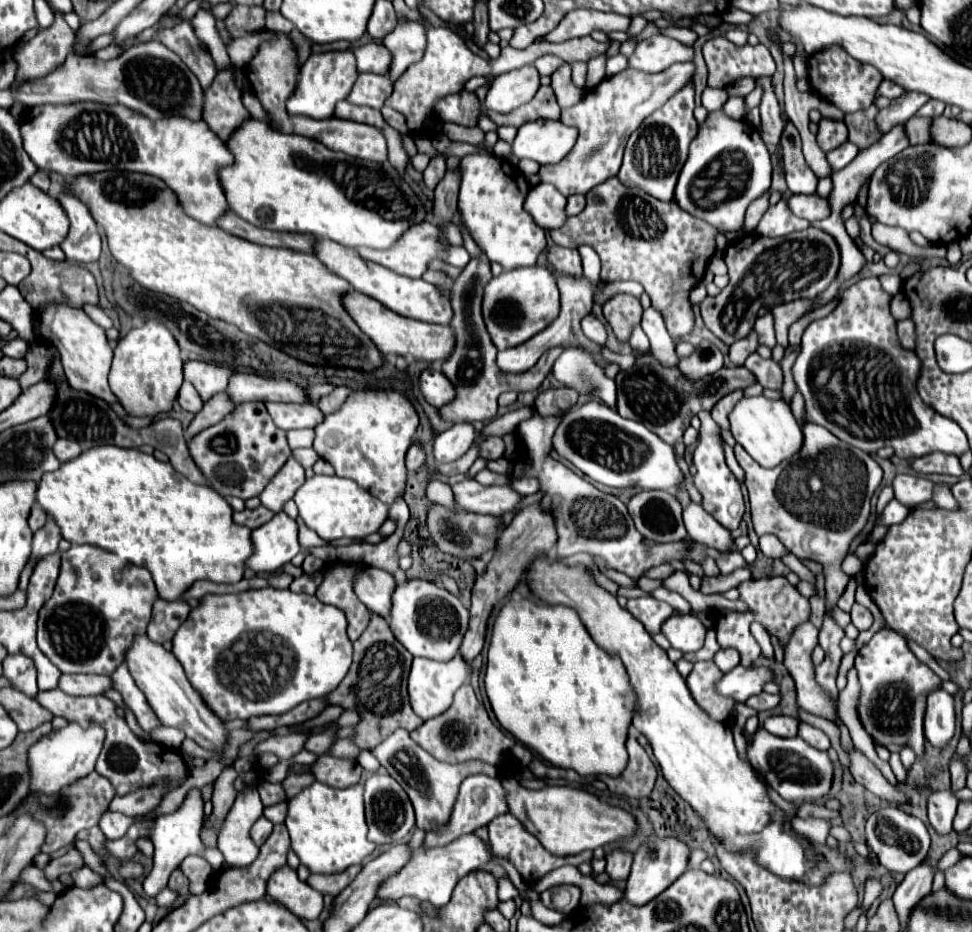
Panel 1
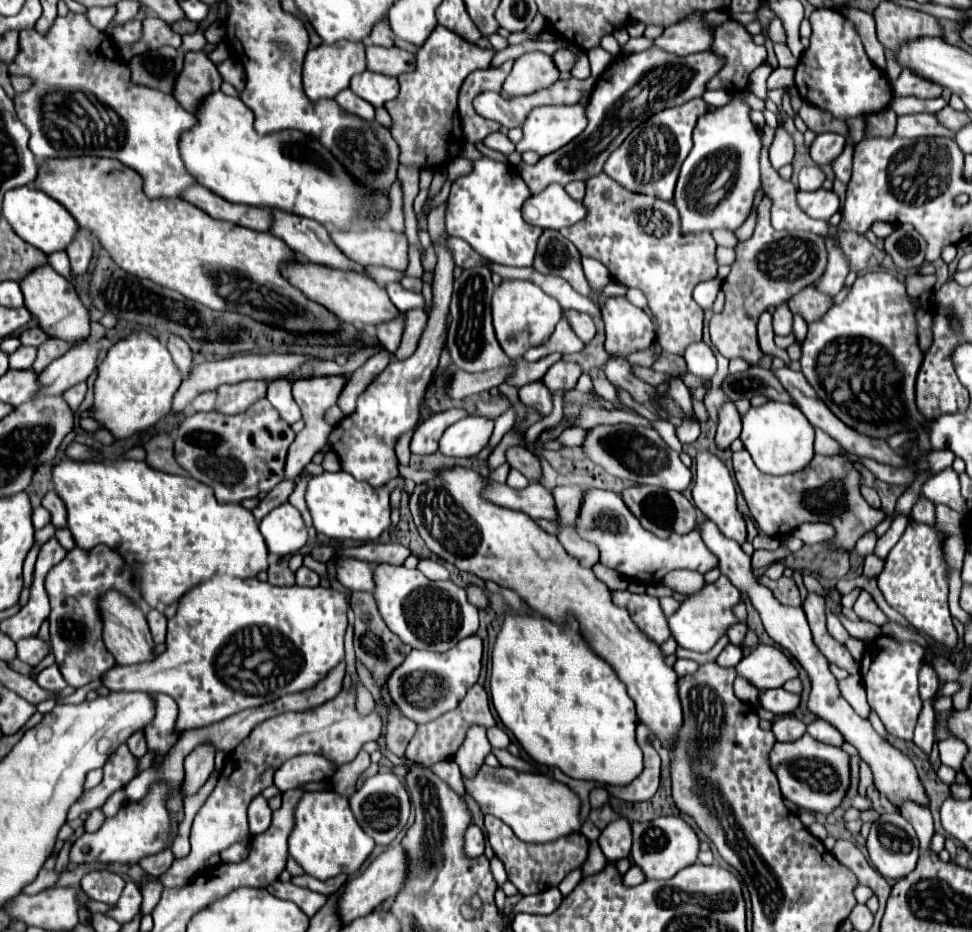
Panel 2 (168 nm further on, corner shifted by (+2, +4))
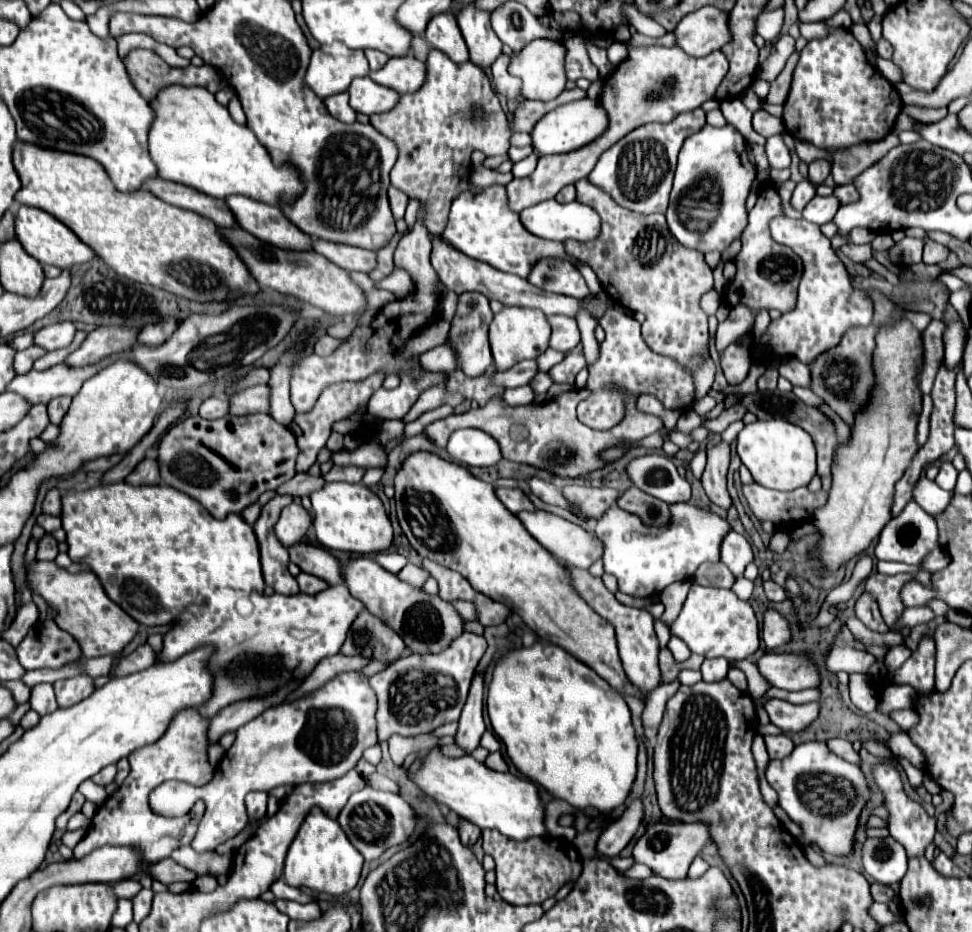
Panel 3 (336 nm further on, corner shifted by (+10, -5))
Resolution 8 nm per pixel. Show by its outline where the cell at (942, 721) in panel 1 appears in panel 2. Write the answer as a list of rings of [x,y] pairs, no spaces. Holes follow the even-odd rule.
[[[922,663],[918,677],[920,677],[920,697],[930,699],[932,695],[936,695],[940,681],[938,681],[938,675],[930,663]]]

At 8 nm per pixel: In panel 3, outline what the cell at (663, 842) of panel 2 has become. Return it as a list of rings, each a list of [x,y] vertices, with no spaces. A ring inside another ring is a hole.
[[[654,824],[650,826],[644,836],[638,838],[638,842],[634,844],[632,856],[636,862],[646,864],[656,876],[662,876],[667,879],[683,879],[688,876],[688,868],[692,864],[692,860],[700,854],[702,846],[708,842],[710,834],[708,828],[704,824]]]

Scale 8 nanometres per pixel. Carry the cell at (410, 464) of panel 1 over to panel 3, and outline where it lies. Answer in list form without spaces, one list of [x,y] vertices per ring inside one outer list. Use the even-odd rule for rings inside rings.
[[[612,386],[614,390],[618,390],[624,398],[626,404],[626,414],[622,418],[622,422],[618,422],[618,426],[610,428],[610,430],[594,430],[588,428],[586,424],[582,424],[576,418],[576,406],[578,402],[586,400],[590,396],[590,390],[572,390],[568,394],[562,394],[554,400],[548,400],[542,406],[516,406],[510,408],[504,404],[502,398],[492,398],[486,406],[470,410],[466,414],[452,414],[446,416],[442,420],[436,420],[432,424],[428,424],[424,428],[424,434],[428,440],[432,440],[436,446],[444,448],[448,442],[448,436],[458,430],[458,428],[480,428],[484,432],[488,432],[502,450],[502,456],[512,460],[512,462],[524,462],[536,468],[544,468],[550,470],[558,476],[564,478],[576,478],[584,472],[602,468],[606,462],[598,460],[596,454],[600,450],[612,448],[618,440],[640,440],[644,436],[650,436],[654,432],[658,432],[662,428],[662,420],[658,416],[640,412],[636,408],[636,394],[630,394],[626,388],[622,386]]]

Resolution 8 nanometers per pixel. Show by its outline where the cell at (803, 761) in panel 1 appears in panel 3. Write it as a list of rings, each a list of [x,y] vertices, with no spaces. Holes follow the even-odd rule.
[[[802,742],[782,760],[770,760],[766,780],[778,792],[782,810],[802,828],[802,844],[818,844],[824,852],[846,856],[852,850],[858,814],[870,798],[864,774],[828,750],[824,742]]]

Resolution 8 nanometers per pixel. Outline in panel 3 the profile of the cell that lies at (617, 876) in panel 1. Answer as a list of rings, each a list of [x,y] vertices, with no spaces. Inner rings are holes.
[[[636,800],[630,804],[630,808],[612,822],[602,836],[598,838],[598,852],[606,858],[614,858],[620,854],[620,850],[630,842],[630,838],[636,834],[638,826],[642,824],[642,800]]]

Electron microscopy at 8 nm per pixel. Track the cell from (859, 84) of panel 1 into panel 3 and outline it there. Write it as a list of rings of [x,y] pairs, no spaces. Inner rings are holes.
[[[828,28],[826,38],[810,40],[800,52],[782,120],[792,136],[818,148],[846,148],[862,140],[882,140],[894,128],[900,108],[898,92],[868,64],[854,34],[846,28]]]

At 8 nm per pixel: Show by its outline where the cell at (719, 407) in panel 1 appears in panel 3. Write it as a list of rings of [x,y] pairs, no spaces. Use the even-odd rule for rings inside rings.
[[[720,440],[718,444],[710,446],[706,450],[708,454],[708,464],[704,468],[704,474],[702,474],[702,484],[704,484],[704,490],[708,494],[708,498],[722,506],[722,508],[730,508],[732,506],[732,500],[730,500],[730,494],[726,490],[726,472],[728,472],[728,462],[730,462],[730,444]]]

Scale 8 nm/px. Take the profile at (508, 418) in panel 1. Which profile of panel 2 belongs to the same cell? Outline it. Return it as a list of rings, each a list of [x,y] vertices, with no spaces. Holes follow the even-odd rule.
[[[346,471],[322,473],[312,477],[306,491],[306,505],[312,513],[312,521],[318,533],[332,539],[352,541],[376,541],[390,527],[390,491],[400,487],[403,477],[397,477],[384,487],[372,487],[366,481],[356,481]]]

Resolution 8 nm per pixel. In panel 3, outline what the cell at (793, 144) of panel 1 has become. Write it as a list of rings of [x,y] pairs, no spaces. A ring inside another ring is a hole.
[[[802,180],[796,184],[796,190],[794,190],[794,196],[792,196],[792,206],[796,210],[802,210],[812,198],[816,196],[816,186],[810,182],[810,180]]]

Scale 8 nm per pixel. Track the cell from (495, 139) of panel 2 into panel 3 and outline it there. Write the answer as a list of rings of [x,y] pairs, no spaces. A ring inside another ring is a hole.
[[[430,48],[426,58],[426,80],[420,90],[400,94],[398,106],[384,114],[370,116],[370,124],[398,146],[398,160],[390,172],[392,186],[418,198],[426,208],[426,228],[430,234],[442,234],[450,202],[464,190],[478,190],[468,184],[472,172],[470,154],[474,150],[486,156],[504,156],[510,148],[508,118],[500,108],[496,94],[484,70],[472,62],[456,64],[438,48]],[[480,104],[486,110],[484,122],[470,122],[470,108]]]

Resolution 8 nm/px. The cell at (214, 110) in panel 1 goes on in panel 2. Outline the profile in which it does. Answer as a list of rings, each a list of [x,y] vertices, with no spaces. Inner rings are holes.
[[[186,51],[184,67],[174,81],[172,97],[190,113],[196,113],[198,103],[212,91],[218,91],[222,77],[216,65],[202,51]]]

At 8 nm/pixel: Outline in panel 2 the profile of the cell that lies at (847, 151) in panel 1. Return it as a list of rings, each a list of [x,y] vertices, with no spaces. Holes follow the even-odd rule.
[[[844,149],[844,153],[832,163],[834,167],[834,173],[836,177],[842,181],[842,183],[848,183],[850,181],[850,175],[852,175],[852,149]]]

